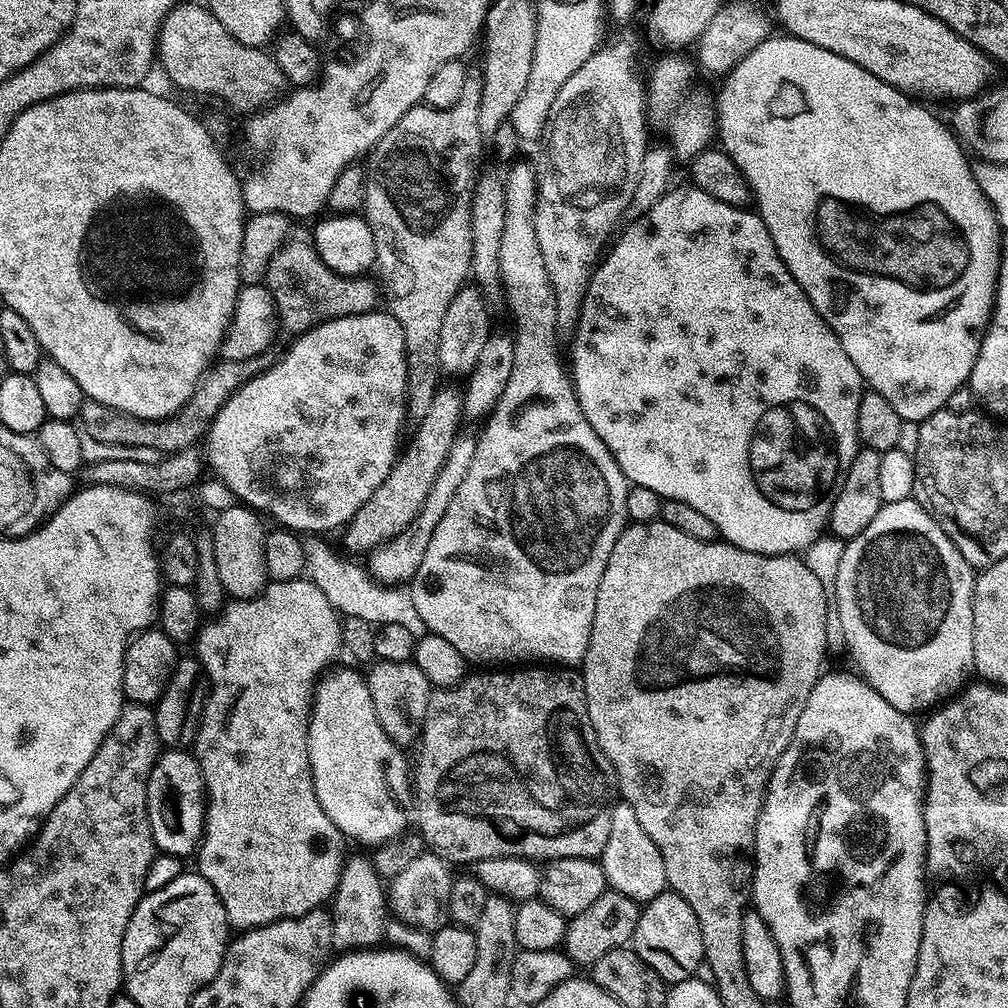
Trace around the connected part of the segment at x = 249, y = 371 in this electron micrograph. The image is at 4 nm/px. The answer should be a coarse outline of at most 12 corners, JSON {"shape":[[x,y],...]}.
{"shape":[[217,359],[173,416],[143,420],[85,398],[78,424],[106,446],[199,445],[224,403],[267,370]]}

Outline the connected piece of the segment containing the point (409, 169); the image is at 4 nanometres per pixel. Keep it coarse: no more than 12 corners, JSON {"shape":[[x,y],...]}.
{"shape":[[482,79],[406,110],[366,157],[362,215],[402,326],[406,416],[472,266]]}

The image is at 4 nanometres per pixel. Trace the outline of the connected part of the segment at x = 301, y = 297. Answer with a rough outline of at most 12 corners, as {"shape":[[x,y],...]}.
{"shape":[[289,239],[270,260],[276,304],[369,304],[375,279],[339,276],[315,243]]}

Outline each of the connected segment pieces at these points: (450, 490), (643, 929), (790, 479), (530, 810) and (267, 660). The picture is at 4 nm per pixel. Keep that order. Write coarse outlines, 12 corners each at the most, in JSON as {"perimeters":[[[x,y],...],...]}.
{"perimeters":[[[457,435],[420,513],[367,557],[371,579],[411,581],[476,440]],[[665,890],[641,907],[630,947],[669,985],[704,962],[694,910]],[[673,187],[570,340],[629,485],[821,539],[858,366],[761,216]],[[568,666],[437,688],[427,847],[596,860],[616,771]],[[313,580],[201,627],[195,867],[237,929],[327,905],[346,837],[308,723]]]}

